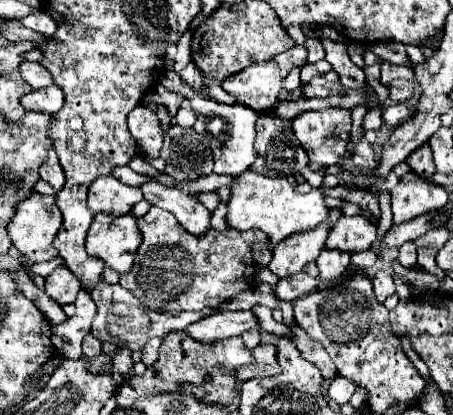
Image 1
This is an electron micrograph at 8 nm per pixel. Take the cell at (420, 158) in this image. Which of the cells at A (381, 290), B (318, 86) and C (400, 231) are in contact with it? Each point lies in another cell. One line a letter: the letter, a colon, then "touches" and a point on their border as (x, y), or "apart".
A: apart
B: apart
C: apart

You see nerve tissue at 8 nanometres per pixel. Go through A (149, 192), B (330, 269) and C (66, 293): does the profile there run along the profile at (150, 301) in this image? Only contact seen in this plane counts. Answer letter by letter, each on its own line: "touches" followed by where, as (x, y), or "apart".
A: touches (179, 222)
B: apart
C: apart

